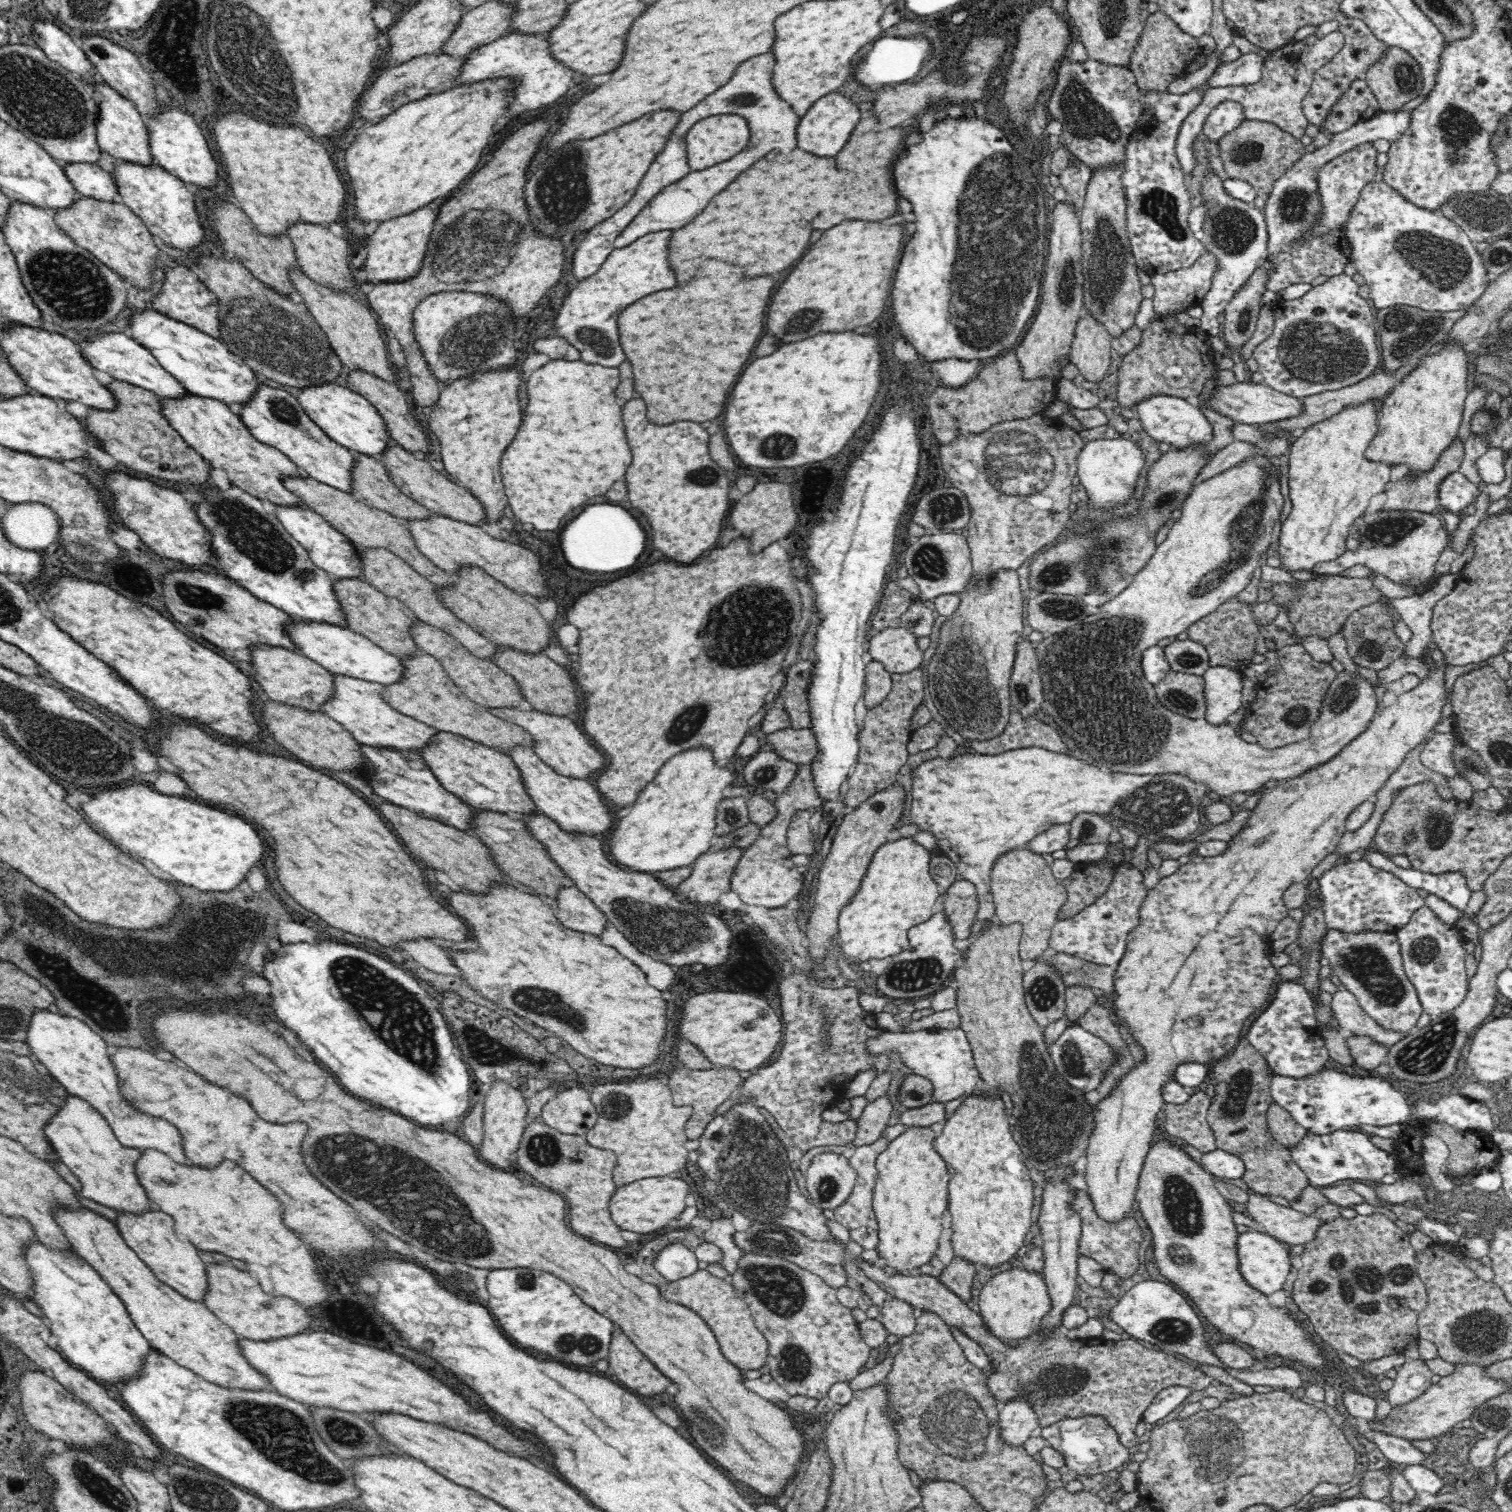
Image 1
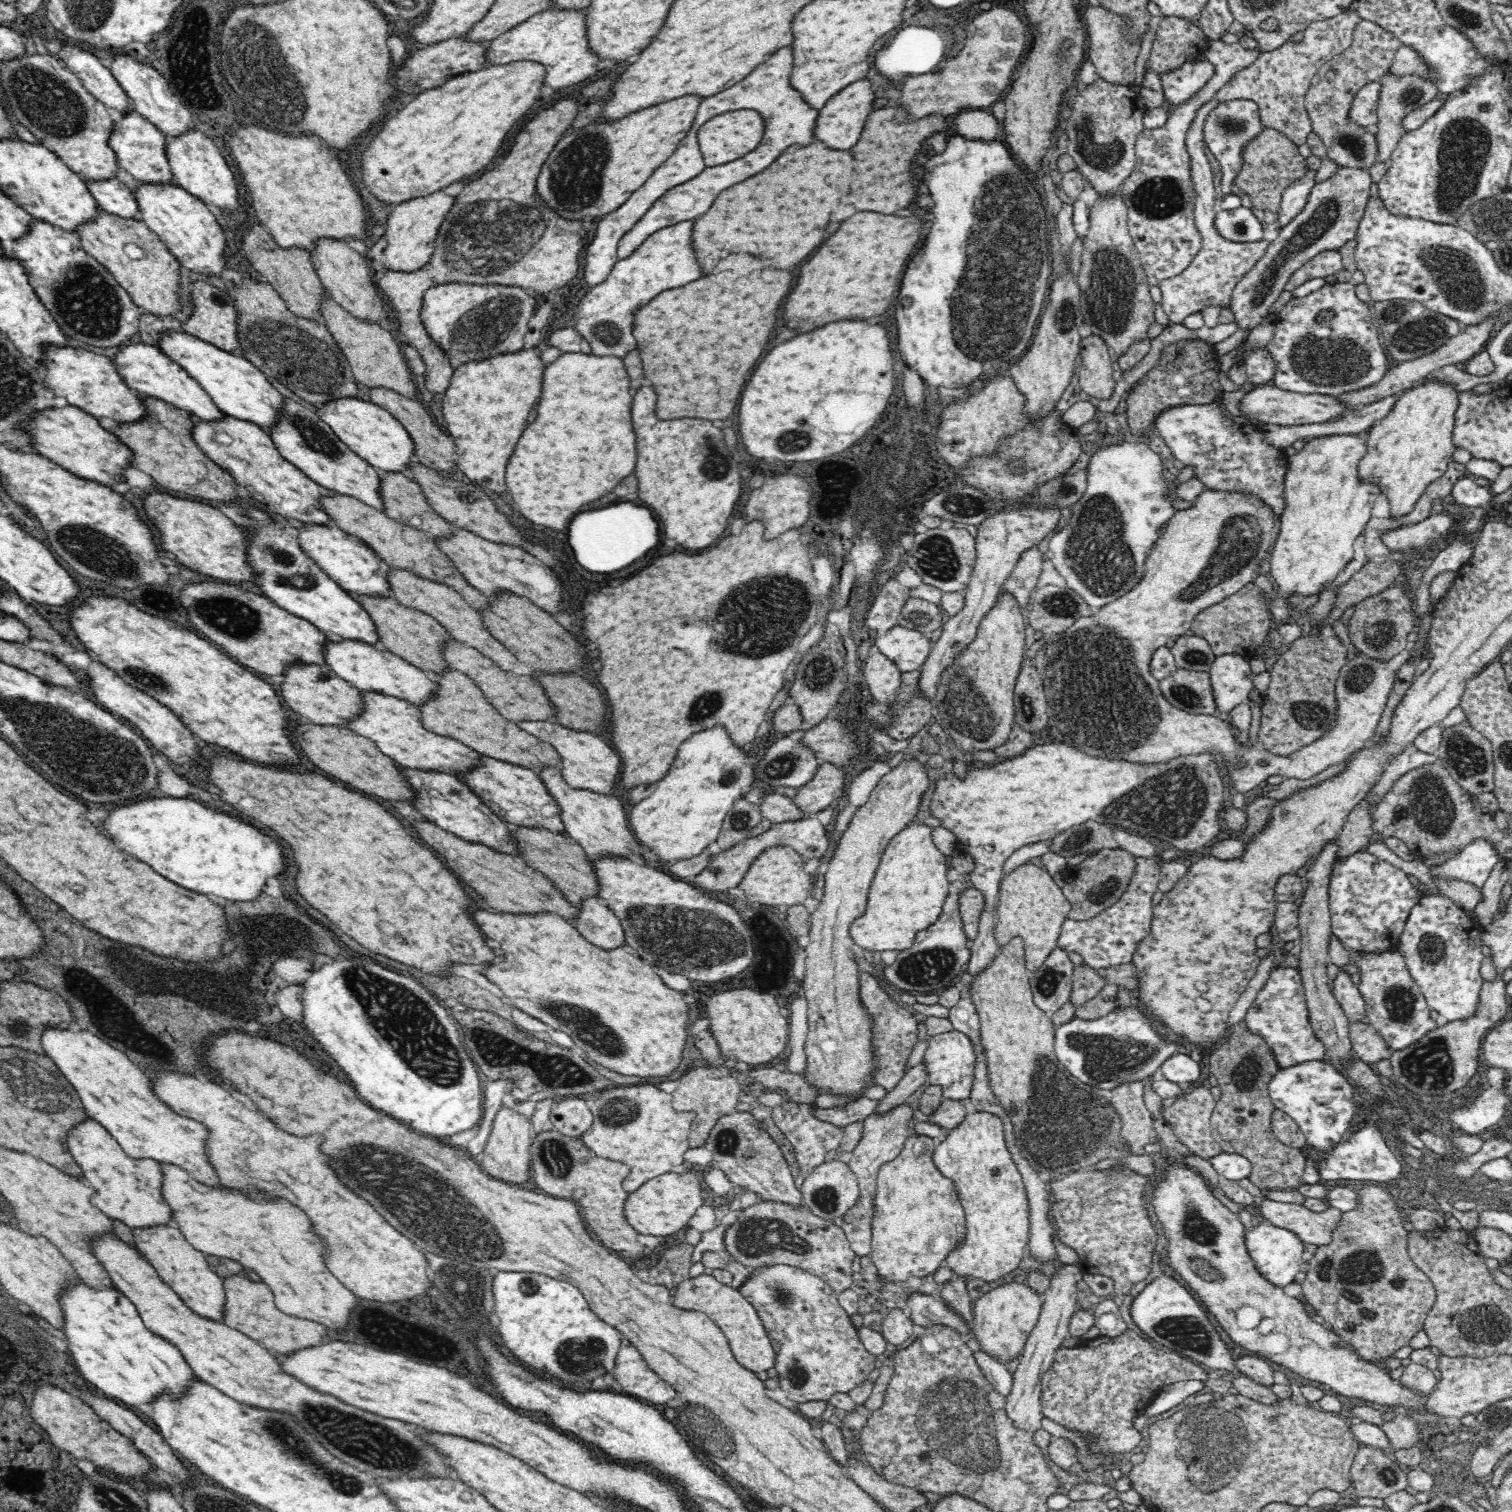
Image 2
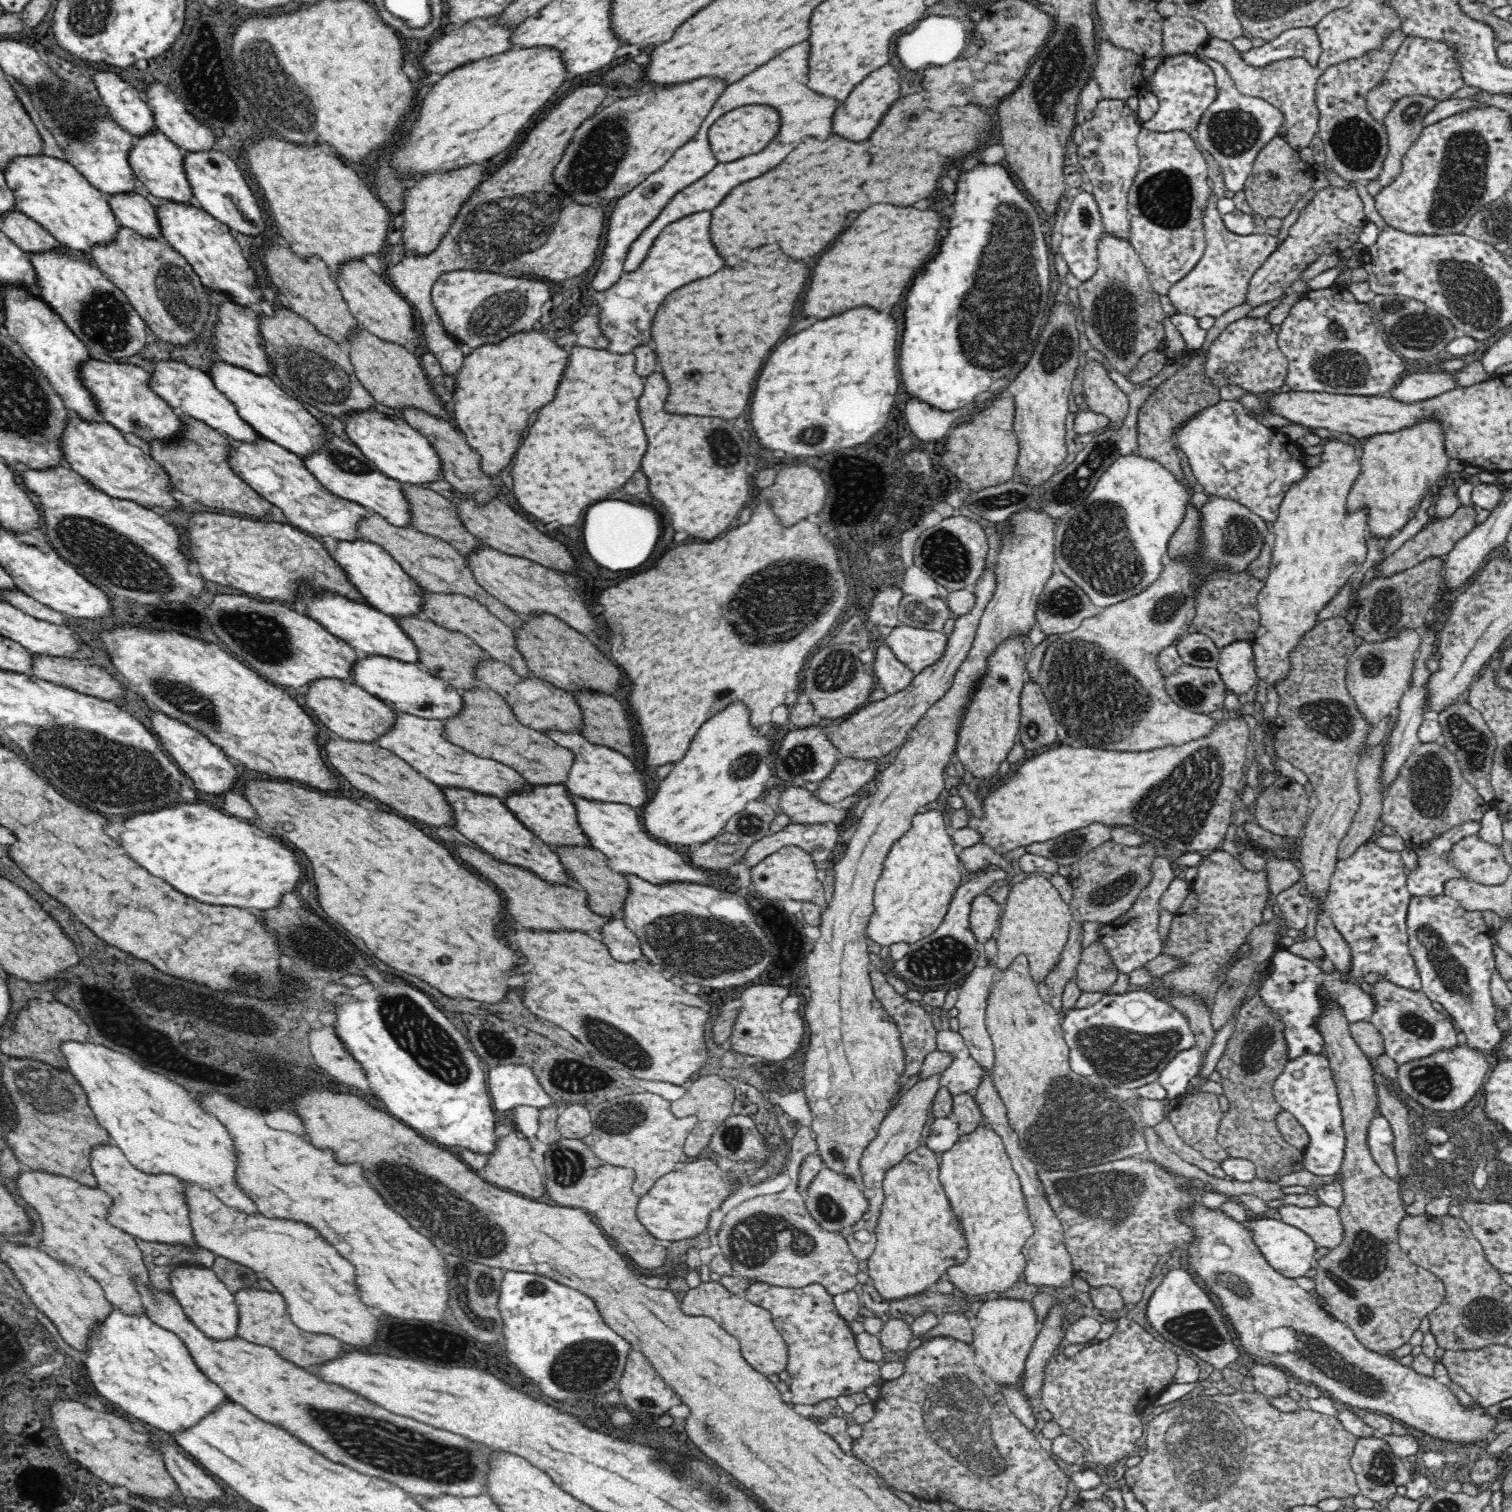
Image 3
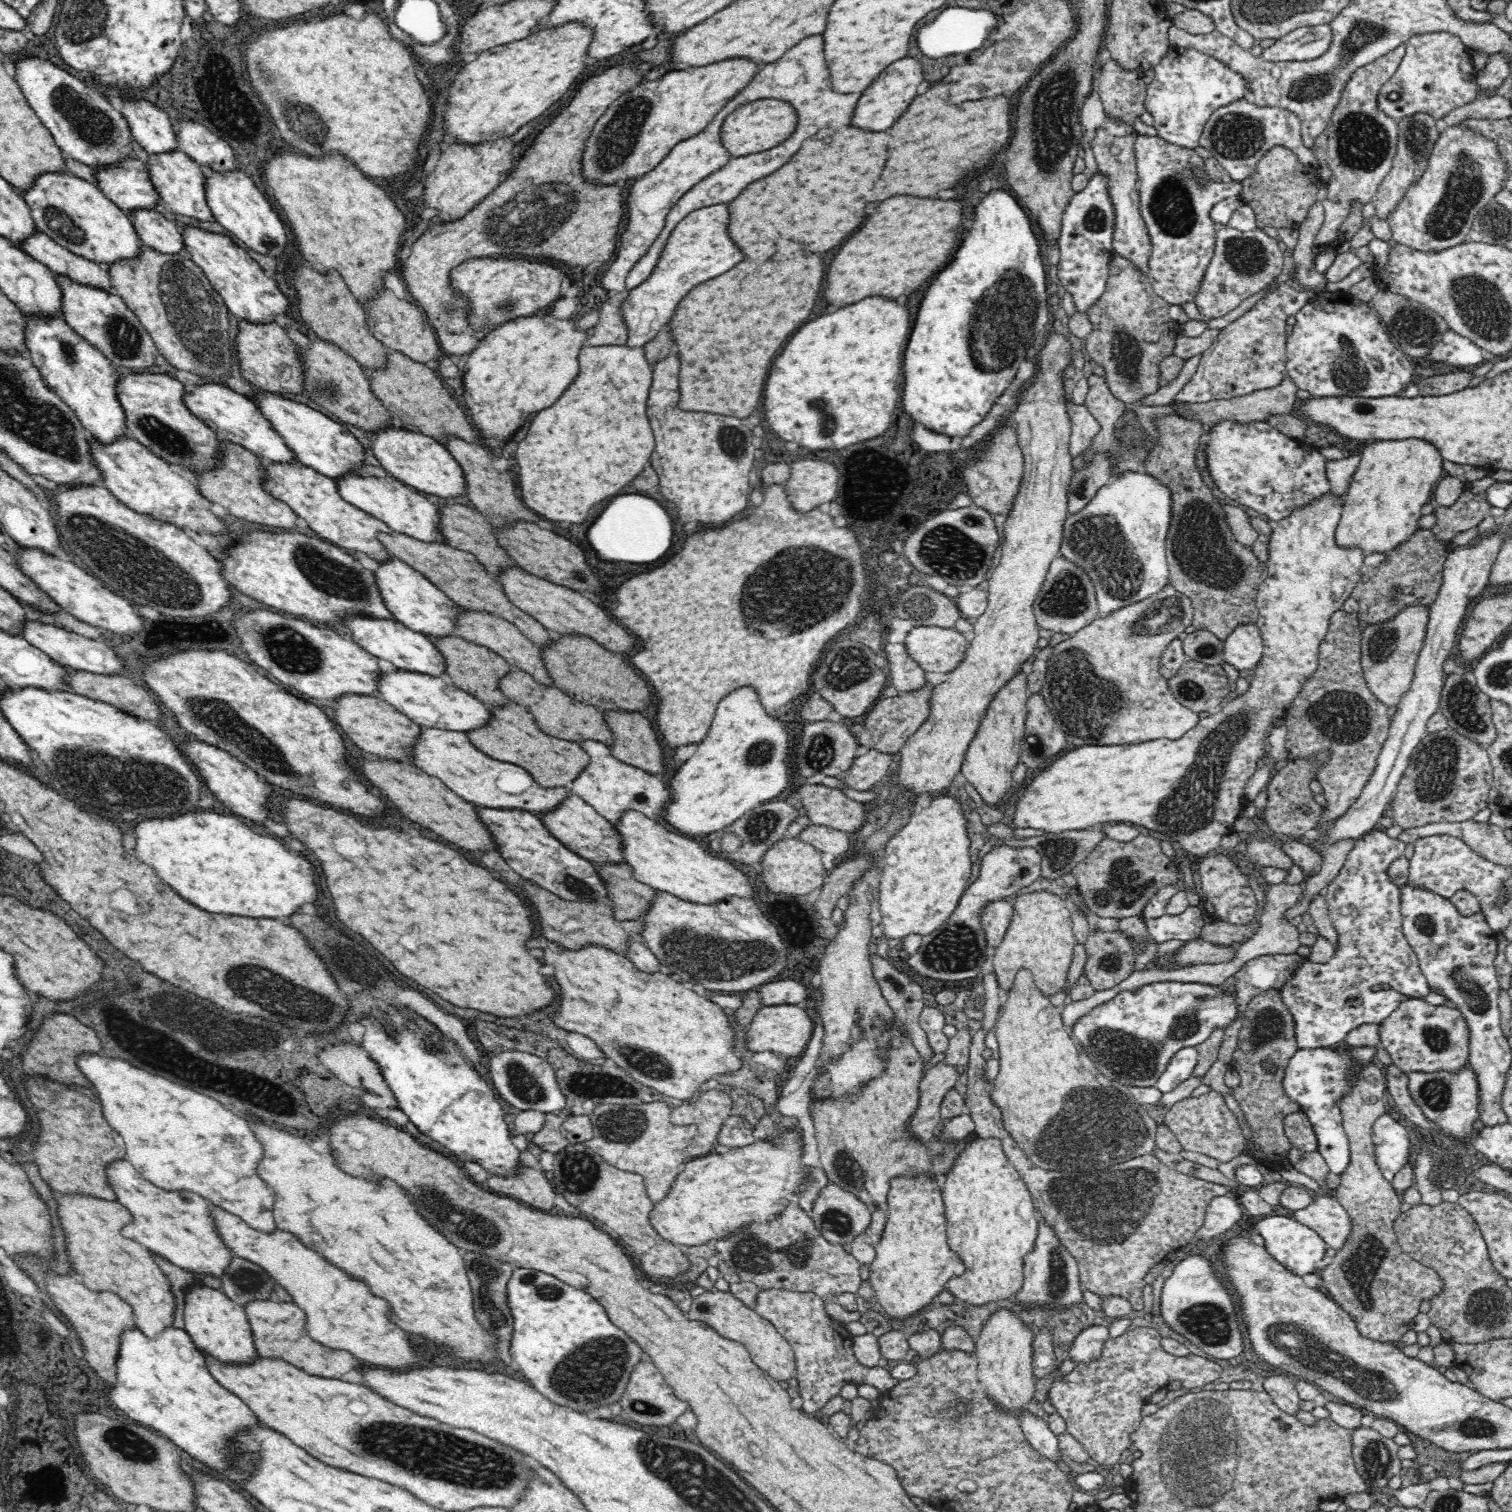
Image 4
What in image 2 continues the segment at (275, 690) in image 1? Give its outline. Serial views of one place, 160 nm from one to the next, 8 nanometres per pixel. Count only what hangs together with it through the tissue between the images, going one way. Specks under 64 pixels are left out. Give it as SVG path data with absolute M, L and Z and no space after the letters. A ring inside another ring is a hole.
M292 662L284 668L282 682L275 688L286 705L313 724L347 727L353 718L363 712L360 691L347 680L340 678L326 664Z

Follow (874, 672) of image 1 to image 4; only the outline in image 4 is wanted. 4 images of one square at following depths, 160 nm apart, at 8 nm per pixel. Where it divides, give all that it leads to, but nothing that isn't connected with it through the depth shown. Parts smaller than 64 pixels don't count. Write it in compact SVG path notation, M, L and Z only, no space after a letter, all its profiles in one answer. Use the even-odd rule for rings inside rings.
M887 643L883 654L886 655L888 684L892 684L900 694L924 686L925 670L908 657L904 643Z

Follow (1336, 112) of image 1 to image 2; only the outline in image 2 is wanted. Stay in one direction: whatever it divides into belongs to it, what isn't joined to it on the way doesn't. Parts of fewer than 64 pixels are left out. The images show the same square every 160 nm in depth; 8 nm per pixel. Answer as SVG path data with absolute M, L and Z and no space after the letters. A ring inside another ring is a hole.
M1377 81L1364 84L1352 98L1350 110L1348 110L1348 119L1352 123L1356 123L1361 127L1377 124L1377 106L1378 92L1380 92L1380 84Z

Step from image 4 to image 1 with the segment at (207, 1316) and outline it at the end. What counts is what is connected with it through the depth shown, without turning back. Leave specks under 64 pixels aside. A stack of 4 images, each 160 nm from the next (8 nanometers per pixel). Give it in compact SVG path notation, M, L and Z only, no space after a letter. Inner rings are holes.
M116 1210L118 1231L126 1245L130 1247L138 1258L164 1283L177 1290L190 1300L202 1301L206 1292L205 1263L198 1255L198 1248L191 1242L177 1235L174 1229L174 1219L162 1210L150 1210L139 1214Z

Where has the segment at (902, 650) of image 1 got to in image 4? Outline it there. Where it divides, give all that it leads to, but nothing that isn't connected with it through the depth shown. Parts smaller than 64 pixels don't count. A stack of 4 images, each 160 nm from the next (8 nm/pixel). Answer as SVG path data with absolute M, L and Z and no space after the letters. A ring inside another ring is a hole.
M912 627L904 639L908 657L928 672L949 673L962 662L969 646L955 628Z

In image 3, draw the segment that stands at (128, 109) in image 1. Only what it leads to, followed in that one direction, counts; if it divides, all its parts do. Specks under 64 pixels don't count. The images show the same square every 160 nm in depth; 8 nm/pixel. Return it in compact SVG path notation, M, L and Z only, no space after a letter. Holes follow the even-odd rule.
M152 130L142 136L134 136L134 142L128 150L128 164L134 171L134 176L154 196L163 198L163 200L175 200L176 202L194 203L190 183L184 173L182 165L182 149L175 145L163 132Z

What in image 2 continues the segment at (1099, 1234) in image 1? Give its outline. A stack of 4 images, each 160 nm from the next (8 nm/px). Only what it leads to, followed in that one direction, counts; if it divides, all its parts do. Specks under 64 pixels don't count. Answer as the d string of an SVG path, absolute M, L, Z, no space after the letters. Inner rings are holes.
M1131 1169L1128 1171L1094 1170L1094 1172L1074 1172L1070 1176L1060 1176L1053 1180L1048 1187L1054 1191L1054 1206L1052 1213L1058 1223L1058 1235L1060 1240L1074 1248L1078 1253L1076 1267L1087 1274L1108 1276L1114 1281L1114 1294L1122 1296L1130 1292L1130 1288L1144 1280L1152 1268L1152 1255L1154 1246L1160 1236L1160 1228L1154 1228L1154 1224L1148 1218L1148 1212L1143 1206L1142 1194L1146 1194L1146 1178Z

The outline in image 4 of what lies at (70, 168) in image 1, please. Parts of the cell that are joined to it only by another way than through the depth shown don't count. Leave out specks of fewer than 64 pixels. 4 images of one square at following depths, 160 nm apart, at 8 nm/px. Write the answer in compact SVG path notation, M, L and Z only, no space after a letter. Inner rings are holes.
M136 208L125 212L144 247L151 247L164 254L184 252L183 238L176 224L154 208Z

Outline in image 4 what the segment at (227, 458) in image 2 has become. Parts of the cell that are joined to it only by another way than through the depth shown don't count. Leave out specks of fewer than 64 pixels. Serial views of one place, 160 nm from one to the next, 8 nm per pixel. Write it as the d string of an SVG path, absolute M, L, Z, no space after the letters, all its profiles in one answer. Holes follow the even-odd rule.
M260 458L260 465L262 465L260 485L272 497L286 503L298 517L304 519L308 526L318 533L320 539L327 540L351 553L356 550L364 552L377 562L390 560L391 556L388 555L386 547L376 539L378 532L390 532L390 527L382 520L342 499L334 479L320 474L297 459L273 462Z

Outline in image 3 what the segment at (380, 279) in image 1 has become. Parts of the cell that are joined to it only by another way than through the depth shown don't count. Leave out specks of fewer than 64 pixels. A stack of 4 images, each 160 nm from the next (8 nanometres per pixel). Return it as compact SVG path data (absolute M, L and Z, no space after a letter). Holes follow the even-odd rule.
M484 163L466 165L465 167L443 173L430 173L412 184L404 194L402 209L402 241L405 254L413 258L428 256L437 249L442 237L450 228L454 217L458 214L466 198L476 190L476 186L485 179Z

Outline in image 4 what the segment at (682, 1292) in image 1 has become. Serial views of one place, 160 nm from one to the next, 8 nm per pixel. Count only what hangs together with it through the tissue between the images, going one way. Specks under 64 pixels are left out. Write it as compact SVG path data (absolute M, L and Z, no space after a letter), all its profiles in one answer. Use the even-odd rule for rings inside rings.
M713 1288L692 1298L686 1316L691 1320L700 1320L714 1328L718 1335L741 1342L750 1353L752 1360L773 1379L788 1380L796 1376L796 1365L792 1345L778 1333L769 1320L762 1318L755 1309L748 1308L730 1291Z

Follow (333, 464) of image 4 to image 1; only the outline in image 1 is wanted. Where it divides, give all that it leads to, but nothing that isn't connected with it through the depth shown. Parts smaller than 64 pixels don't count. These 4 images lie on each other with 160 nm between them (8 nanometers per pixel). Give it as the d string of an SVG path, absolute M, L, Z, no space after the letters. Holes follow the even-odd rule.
M144 309L129 315L125 334L146 347L173 378L192 394L215 398L231 407L248 402L258 388L254 372L217 338L156 310Z

